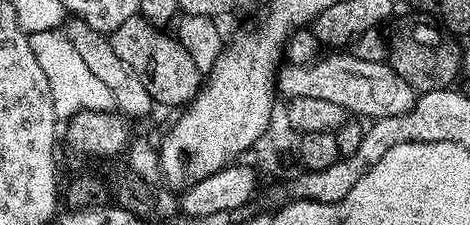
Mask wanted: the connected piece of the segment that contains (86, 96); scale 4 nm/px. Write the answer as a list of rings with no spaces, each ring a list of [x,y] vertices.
[[[51,30],[28,35],[33,56],[44,69],[49,81],[50,95],[53,96],[54,112],[61,120],[69,120],[73,115],[87,111],[112,111],[115,107],[113,94],[101,80],[89,71],[81,56],[73,52],[72,45],[64,33]]]

